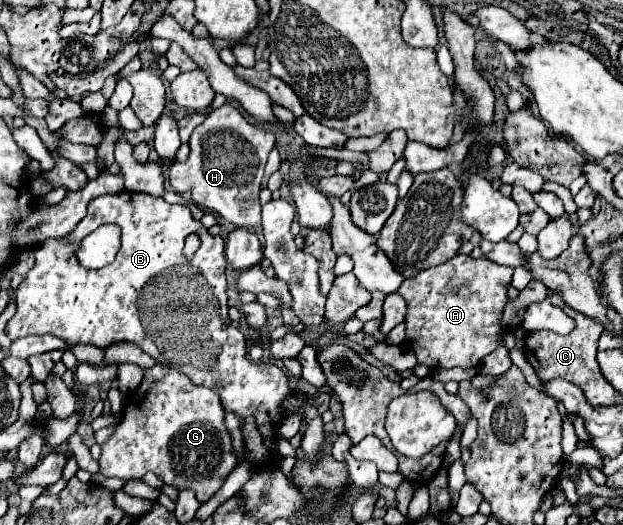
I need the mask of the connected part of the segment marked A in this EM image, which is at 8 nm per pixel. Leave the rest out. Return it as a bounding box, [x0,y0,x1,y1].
[398,254,516,368]

